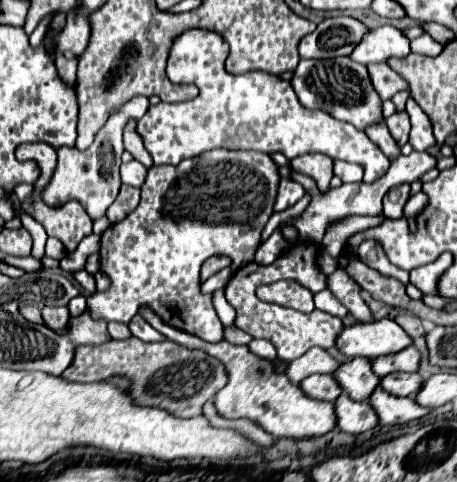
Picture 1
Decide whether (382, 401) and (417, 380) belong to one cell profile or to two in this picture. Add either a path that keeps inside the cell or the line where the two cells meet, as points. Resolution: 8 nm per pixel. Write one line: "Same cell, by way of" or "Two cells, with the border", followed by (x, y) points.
Two cells, with the border (380, 389), (390, 392), (393, 396), (414, 397)

